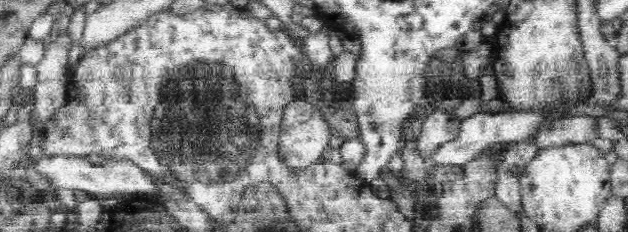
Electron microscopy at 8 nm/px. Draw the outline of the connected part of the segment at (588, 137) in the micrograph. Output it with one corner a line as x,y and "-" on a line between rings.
592,115
572,116
572,119
556,121
550,130
540,129
534,136
541,149
550,145
566,145
568,143
586,143
598,139
599,119

